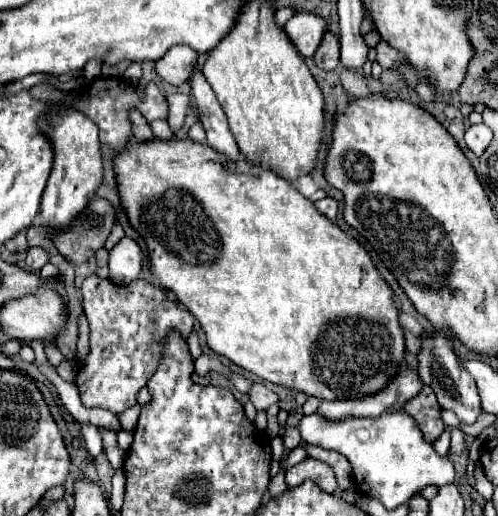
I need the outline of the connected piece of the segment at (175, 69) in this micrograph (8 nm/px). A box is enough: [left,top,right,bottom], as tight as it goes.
[155,47,199,87]

